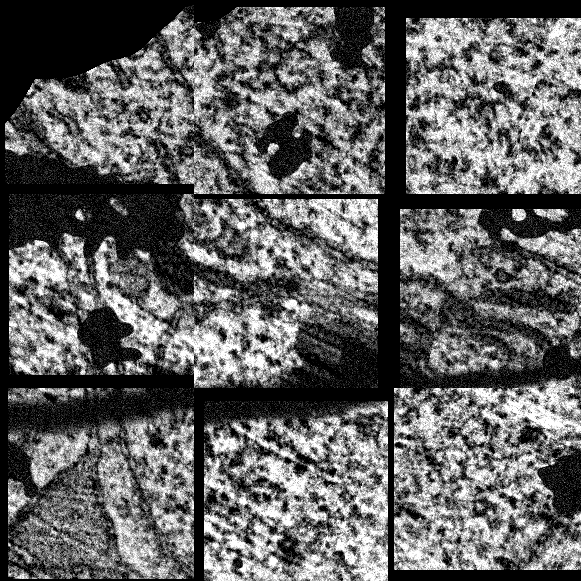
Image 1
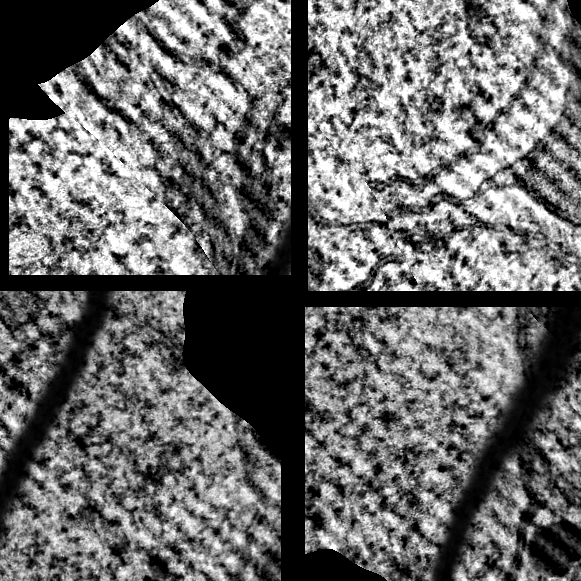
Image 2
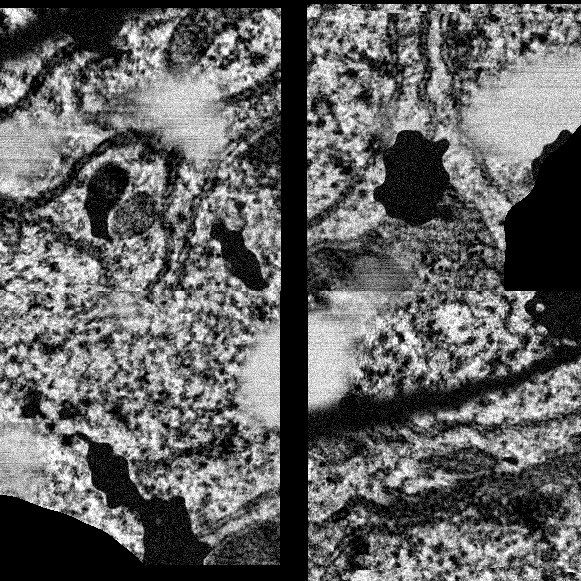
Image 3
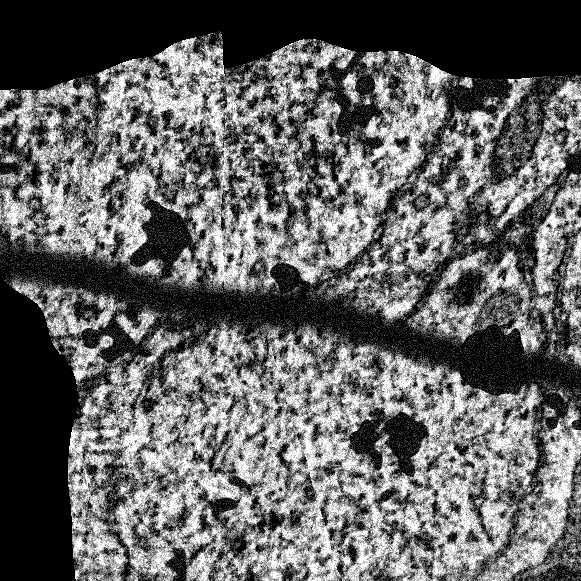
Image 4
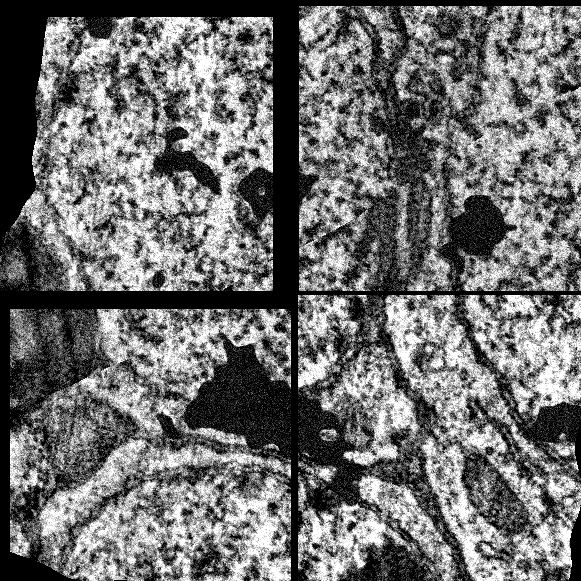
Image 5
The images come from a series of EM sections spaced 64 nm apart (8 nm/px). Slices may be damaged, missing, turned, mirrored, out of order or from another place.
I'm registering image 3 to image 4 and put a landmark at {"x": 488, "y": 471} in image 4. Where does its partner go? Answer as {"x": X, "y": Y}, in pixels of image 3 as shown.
{"x": 325, "y": 139}

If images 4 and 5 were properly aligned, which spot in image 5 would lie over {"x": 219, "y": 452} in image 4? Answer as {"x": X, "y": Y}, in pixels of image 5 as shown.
{"x": 254, "y": 79}

